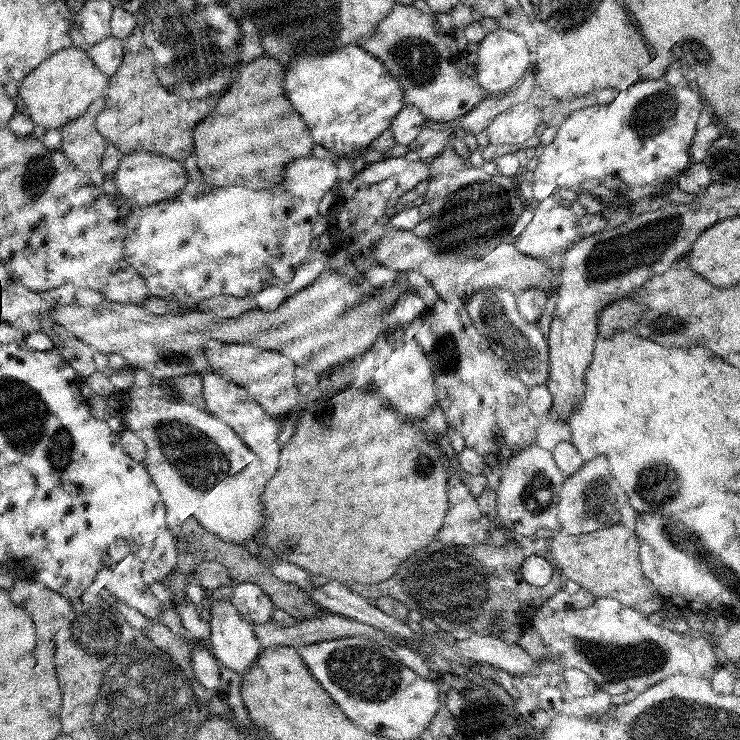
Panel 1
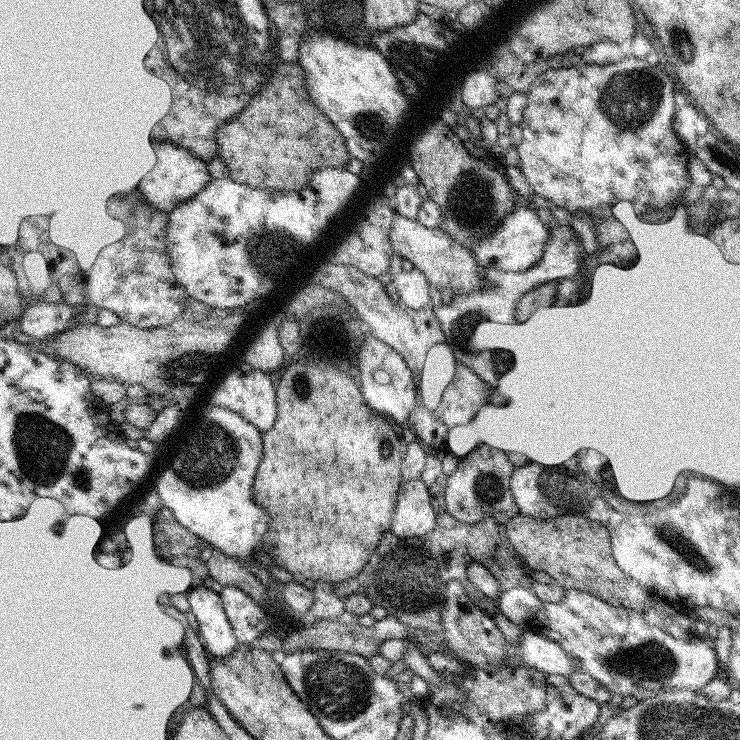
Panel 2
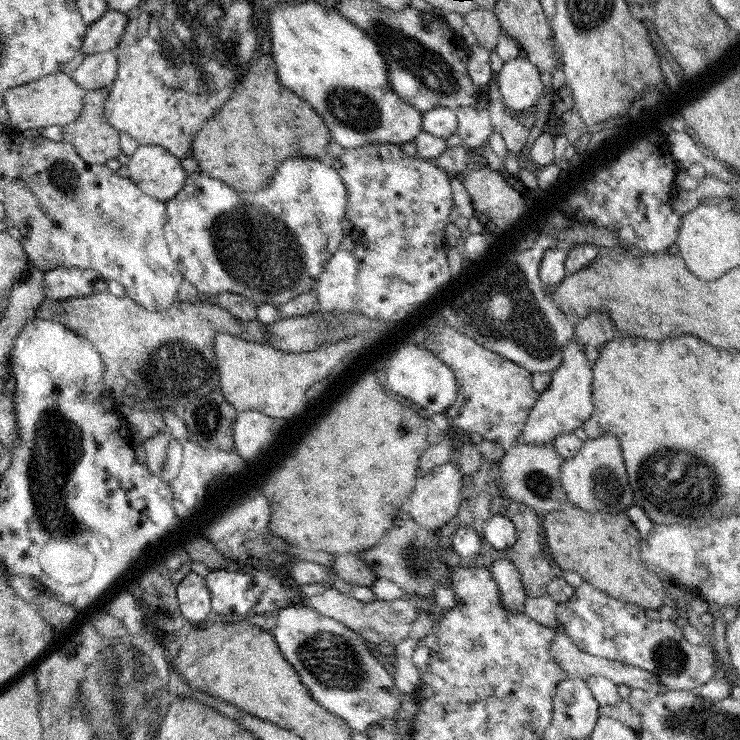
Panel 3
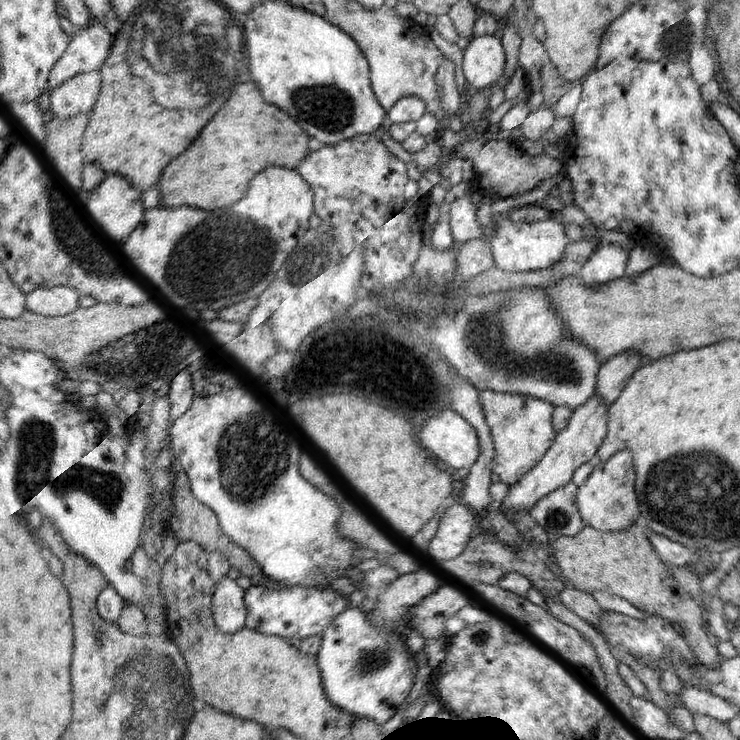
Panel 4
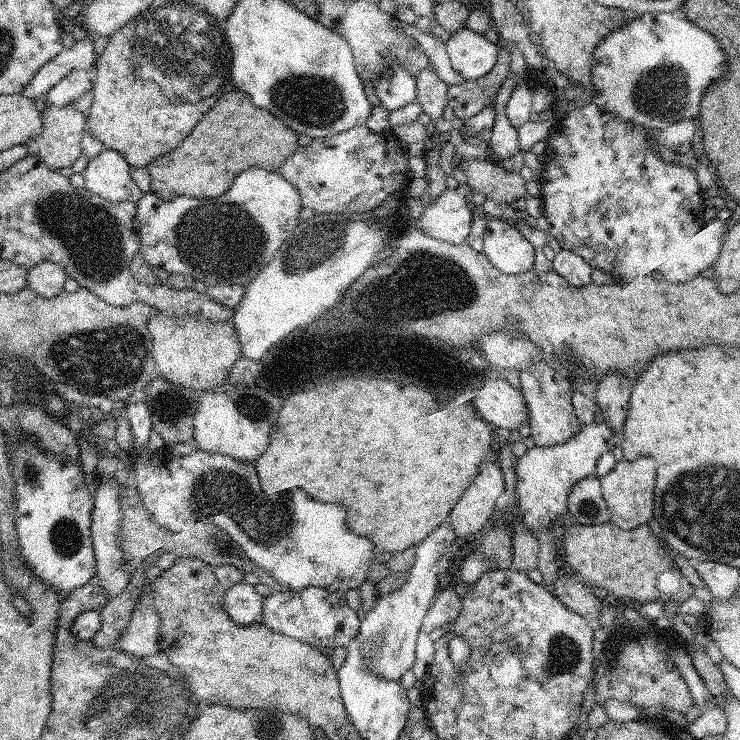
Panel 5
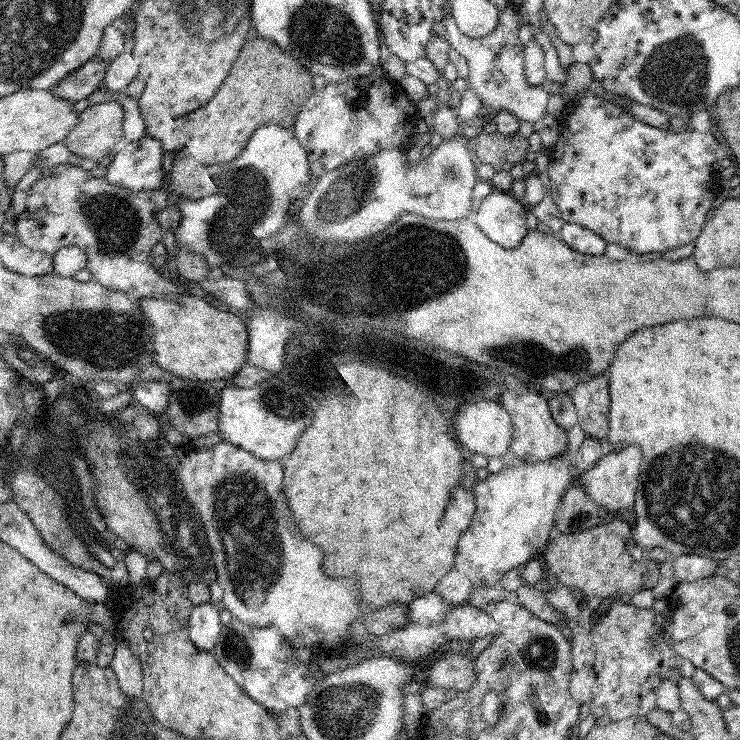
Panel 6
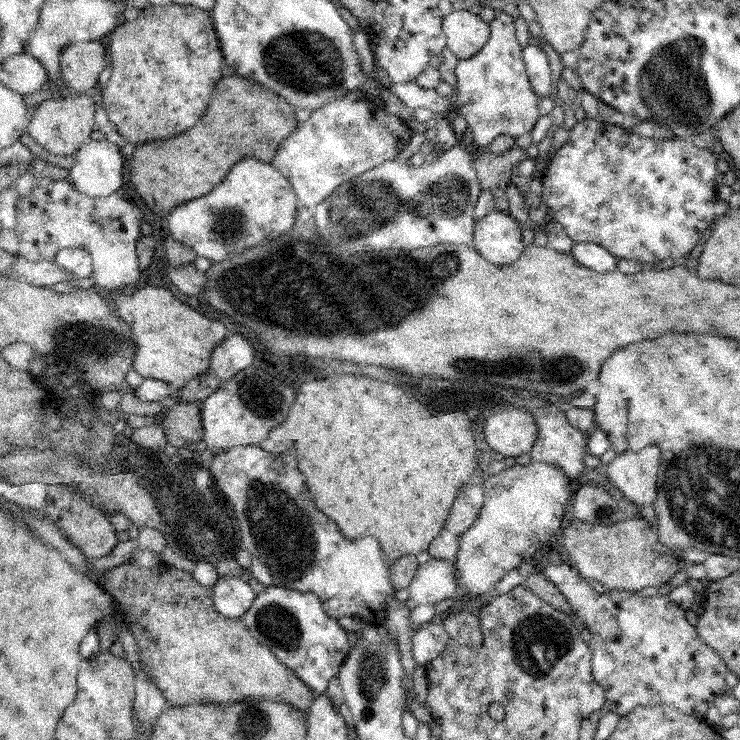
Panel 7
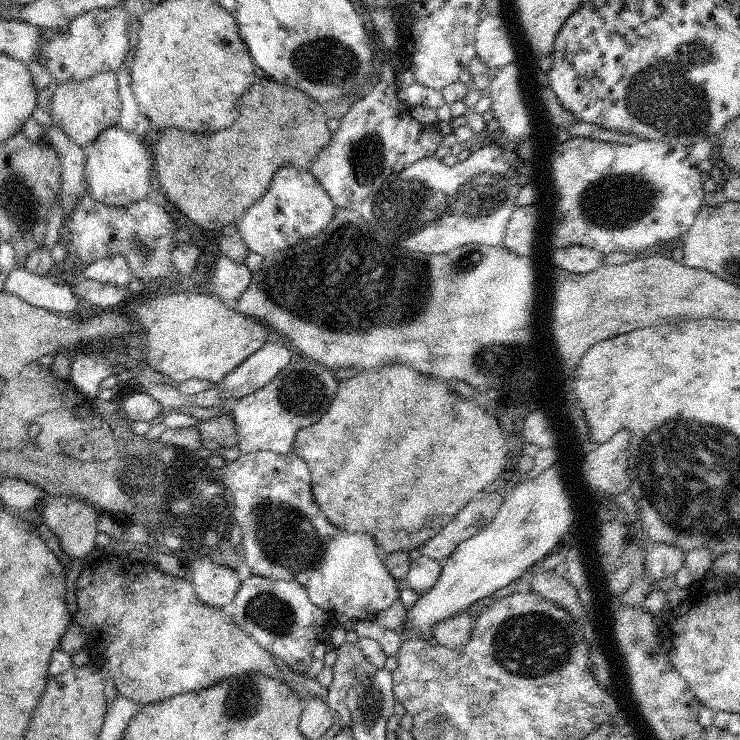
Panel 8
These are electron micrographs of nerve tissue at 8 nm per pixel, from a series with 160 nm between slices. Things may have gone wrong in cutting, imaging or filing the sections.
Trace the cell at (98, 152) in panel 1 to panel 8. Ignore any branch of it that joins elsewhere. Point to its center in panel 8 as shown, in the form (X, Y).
(81, 111)

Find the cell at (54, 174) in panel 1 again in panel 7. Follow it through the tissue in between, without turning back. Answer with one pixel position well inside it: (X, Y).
(57, 218)

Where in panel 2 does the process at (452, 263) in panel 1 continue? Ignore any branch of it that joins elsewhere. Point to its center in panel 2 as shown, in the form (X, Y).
(442, 261)

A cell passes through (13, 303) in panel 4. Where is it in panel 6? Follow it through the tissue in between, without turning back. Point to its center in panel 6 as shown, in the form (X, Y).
(31, 263)

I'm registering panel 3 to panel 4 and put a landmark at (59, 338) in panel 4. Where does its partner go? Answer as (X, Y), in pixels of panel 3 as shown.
(90, 327)

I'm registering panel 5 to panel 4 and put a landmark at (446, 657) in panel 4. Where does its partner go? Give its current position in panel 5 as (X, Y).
(430, 687)

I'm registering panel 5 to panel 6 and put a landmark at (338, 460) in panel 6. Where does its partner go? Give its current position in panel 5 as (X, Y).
(316, 448)

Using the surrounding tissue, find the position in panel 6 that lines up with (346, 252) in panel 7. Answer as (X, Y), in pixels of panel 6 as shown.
(350, 226)

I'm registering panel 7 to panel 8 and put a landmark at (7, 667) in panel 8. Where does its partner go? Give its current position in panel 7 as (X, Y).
(38, 660)

